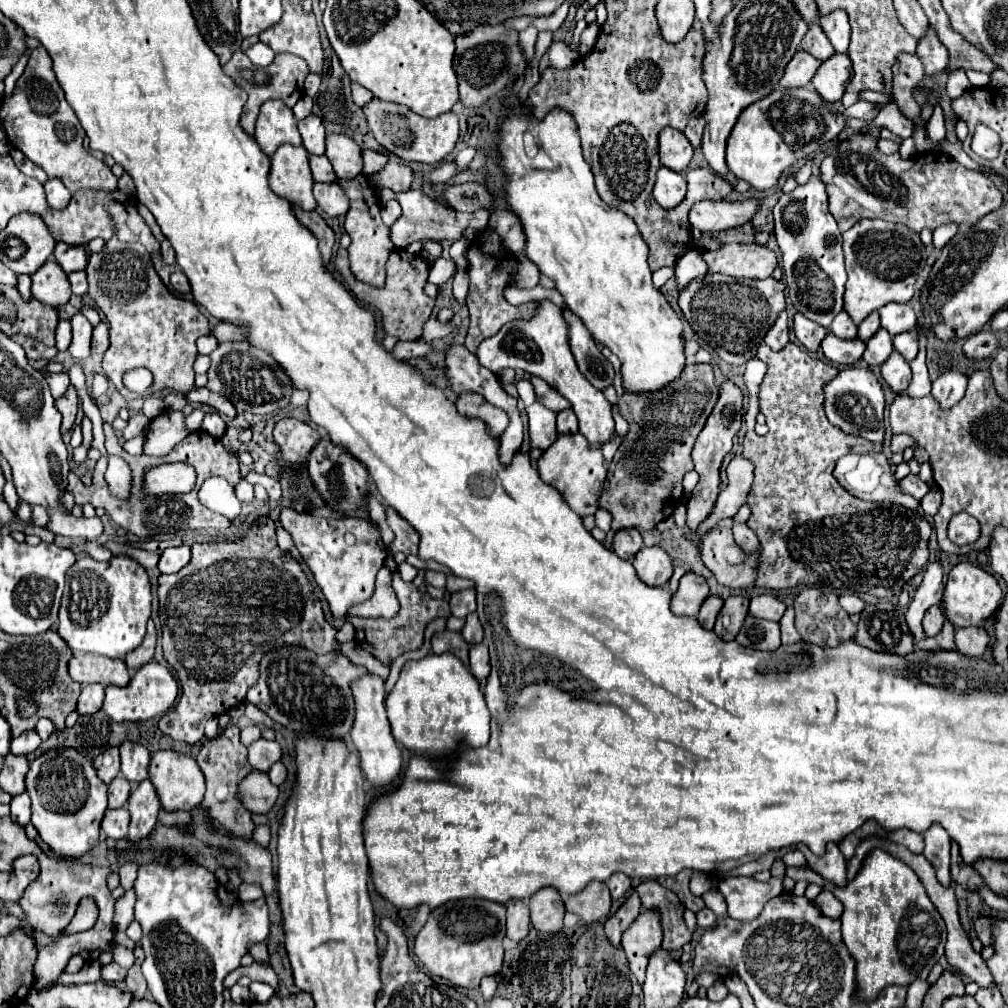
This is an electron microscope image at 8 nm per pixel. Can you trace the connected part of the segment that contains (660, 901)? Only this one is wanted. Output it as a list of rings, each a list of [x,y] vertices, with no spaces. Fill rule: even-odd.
[[[644,881],[638,885],[636,891],[642,899],[644,909],[656,909],[660,913],[662,931],[664,931],[662,947],[666,951],[682,949],[682,945],[692,939],[692,933],[684,925],[684,919],[682,919],[684,905],[676,897],[676,893],[672,893],[670,889],[662,887],[656,881]]]

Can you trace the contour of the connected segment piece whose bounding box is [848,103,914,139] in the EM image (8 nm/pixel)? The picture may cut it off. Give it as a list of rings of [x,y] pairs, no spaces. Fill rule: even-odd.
[[[896,103],[882,105],[880,111],[878,111],[878,115],[874,119],[848,119],[848,127],[852,127],[858,133],[888,129],[888,131],[900,135],[902,139],[910,137],[912,131],[914,131],[914,123],[900,113],[900,109],[896,107]]]

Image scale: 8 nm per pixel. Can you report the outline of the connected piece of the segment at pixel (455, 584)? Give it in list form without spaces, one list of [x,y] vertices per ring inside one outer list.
[[[452,575],[446,577],[448,593],[456,593],[456,591],[462,591],[462,589],[470,589],[470,587],[472,587],[472,581],[468,581],[468,579],[458,579],[458,577],[452,577]]]

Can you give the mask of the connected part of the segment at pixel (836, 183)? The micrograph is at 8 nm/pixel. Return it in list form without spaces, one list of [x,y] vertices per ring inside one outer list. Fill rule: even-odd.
[[[852,135],[844,139],[820,165],[820,179],[826,185],[828,209],[840,231],[846,231],[864,217],[880,217],[904,223],[914,231],[936,229],[946,223],[978,223],[984,215],[1002,205],[1002,193],[990,177],[970,171],[950,155],[930,151],[902,159],[898,153],[884,155],[876,149],[876,137]]]

